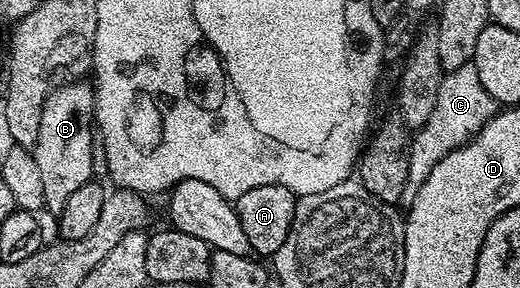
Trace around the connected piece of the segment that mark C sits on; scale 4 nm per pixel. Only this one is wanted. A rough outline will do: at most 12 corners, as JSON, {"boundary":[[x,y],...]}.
{"boundary":[[471,63],[447,72],[410,139],[409,188],[477,135],[498,104]]}

